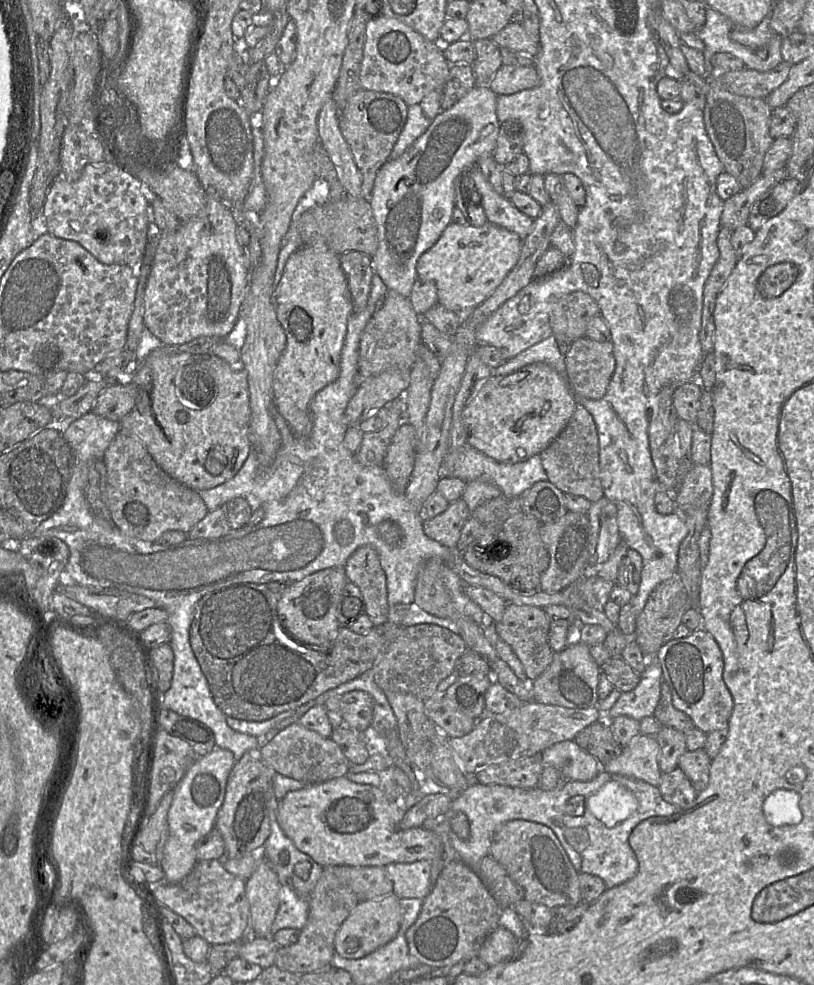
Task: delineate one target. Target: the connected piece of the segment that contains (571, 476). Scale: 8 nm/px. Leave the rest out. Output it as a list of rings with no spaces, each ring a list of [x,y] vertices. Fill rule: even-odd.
[[[577,402],[575,411],[562,432],[540,453],[548,480],[563,493],[574,494],[595,503],[603,496],[599,466],[598,433],[593,417]]]

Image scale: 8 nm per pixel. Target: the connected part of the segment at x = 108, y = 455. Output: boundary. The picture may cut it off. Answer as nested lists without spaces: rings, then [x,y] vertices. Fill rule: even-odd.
[[[121,431],[102,458],[107,471],[106,504],[113,524],[133,538],[156,542],[168,530],[188,533],[209,510],[198,491],[178,482],[162,470],[143,443]]]

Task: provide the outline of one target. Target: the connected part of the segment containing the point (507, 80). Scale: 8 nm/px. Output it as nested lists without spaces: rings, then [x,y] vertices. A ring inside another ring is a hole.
[[[502,65],[491,83],[491,90],[497,95],[514,94],[539,85],[540,78],[535,66]]]

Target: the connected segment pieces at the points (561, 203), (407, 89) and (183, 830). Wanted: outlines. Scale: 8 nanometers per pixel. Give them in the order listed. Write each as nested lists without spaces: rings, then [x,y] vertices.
[[[557,174],[544,175],[544,187],[550,197],[550,201],[559,211],[561,222],[573,230],[580,208],[575,205],[569,195],[563,183],[562,176]]]
[[[383,14],[366,22],[360,69],[362,89],[393,94],[408,106],[420,104],[432,91],[443,89],[449,77],[450,66],[440,41],[429,41],[401,21]]]
[[[218,747],[197,759],[184,774],[174,790],[174,797],[167,814],[168,838],[159,866],[167,882],[182,881],[194,868],[197,859],[195,846],[214,827],[220,807],[223,804],[229,774],[236,763],[233,753]]]

